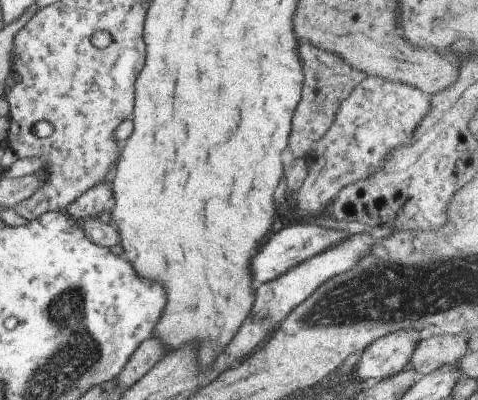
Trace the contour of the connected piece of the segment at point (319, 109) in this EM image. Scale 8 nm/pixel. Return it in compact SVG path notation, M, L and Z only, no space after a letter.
M298 41L299 60L303 71L301 98L295 107L288 137L288 149L293 158L303 158L330 127L339 105L350 95L365 73L352 69L339 57L327 54L309 41Z

